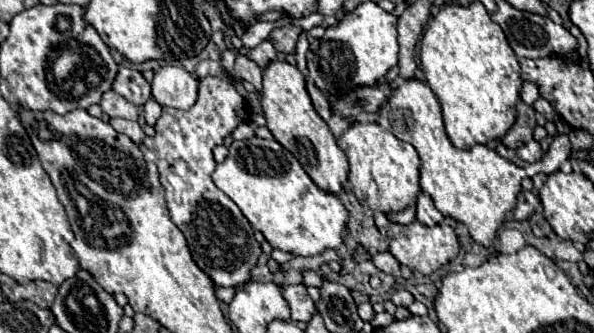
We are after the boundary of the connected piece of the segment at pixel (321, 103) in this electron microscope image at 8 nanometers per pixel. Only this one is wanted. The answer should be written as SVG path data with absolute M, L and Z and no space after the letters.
M307 83L307 91L309 91L309 95L311 95L311 101L313 101L315 111L317 111L325 121L329 121L331 115L333 115L333 109L331 109L329 99L327 99L313 83Z

